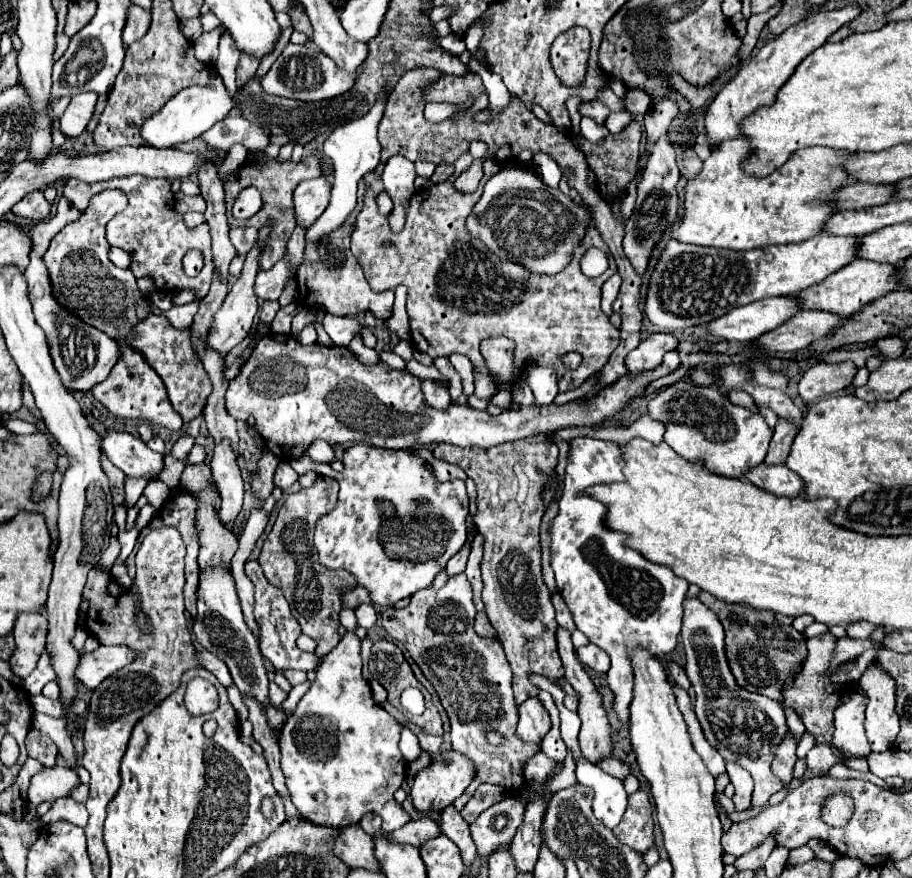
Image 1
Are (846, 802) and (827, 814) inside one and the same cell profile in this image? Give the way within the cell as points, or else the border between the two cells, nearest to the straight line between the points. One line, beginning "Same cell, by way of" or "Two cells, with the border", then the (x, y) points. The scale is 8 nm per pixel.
Same cell, by way of (836, 809)

